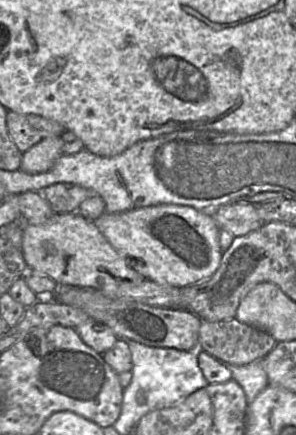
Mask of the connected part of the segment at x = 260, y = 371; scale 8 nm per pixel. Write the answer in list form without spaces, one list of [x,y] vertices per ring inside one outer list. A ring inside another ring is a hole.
[[[262,359],[242,366],[225,365],[231,371],[232,379],[243,388],[248,404],[252,403],[258,394],[269,385]]]

